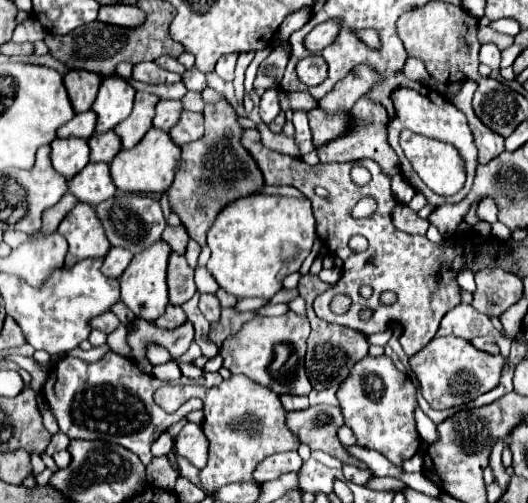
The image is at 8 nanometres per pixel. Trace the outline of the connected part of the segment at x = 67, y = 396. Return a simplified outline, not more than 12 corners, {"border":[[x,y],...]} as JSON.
{"border":[[117,353],[65,357],[43,397],[69,439],[107,441],[143,459],[173,423],[163,385]]}

